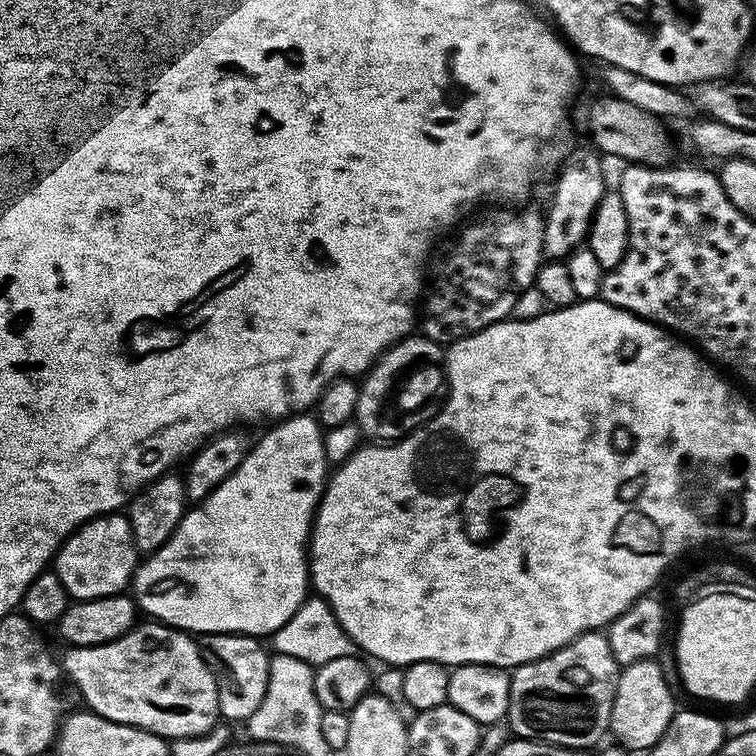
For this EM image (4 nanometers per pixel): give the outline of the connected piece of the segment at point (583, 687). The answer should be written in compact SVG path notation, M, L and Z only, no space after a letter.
M600 630L584 632L549 656L518 665L510 672L507 727L522 740L595 749L610 732L610 714L621 667L610 650L607 635Z

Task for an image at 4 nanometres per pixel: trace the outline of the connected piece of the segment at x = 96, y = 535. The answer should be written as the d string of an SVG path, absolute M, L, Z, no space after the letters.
M109 514L87 520L82 527L64 537L64 545L60 547L60 551L56 554L54 571L58 574L62 586L66 586L69 597L73 601L93 600L94 598L121 595L131 585L132 577L136 574L137 563L136 543L127 515Z

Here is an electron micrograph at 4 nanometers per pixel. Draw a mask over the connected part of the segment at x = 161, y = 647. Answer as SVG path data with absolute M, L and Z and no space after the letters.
M157 621L135 625L125 635L92 647L67 647L61 667L69 681L76 684L89 711L108 721L138 726L167 740L202 737L213 731L220 720L217 680L208 663L201 658L199 643L187 632Z

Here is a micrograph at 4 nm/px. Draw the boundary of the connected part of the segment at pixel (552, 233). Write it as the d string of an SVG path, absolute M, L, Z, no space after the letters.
M595 151L592 152L576 152L573 156L571 153L563 161L555 177L556 193L553 194L552 205L549 206L548 212L546 208L544 216L545 257L567 257L568 253L576 251L585 243L592 215L600 205L600 199L606 194L604 172L600 169L601 157Z

